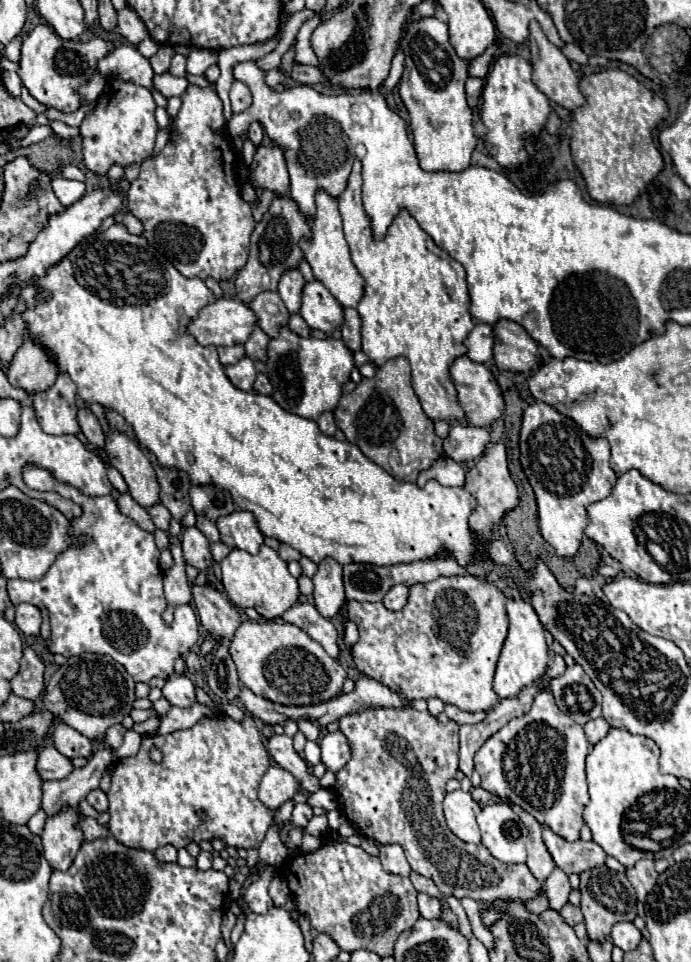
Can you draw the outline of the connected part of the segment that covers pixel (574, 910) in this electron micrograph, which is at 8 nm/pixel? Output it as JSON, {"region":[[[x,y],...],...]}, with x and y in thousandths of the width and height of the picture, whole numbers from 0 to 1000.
{"region":[[[819,940],[816,944],[813,944],[813,954],[825,960],[825,963],[831,963],[831,960],[836,960],[836,958],[842,958],[845,954],[842,954],[842,948],[839,948],[839,944],[836,942],[828,942],[828,940]]]}

